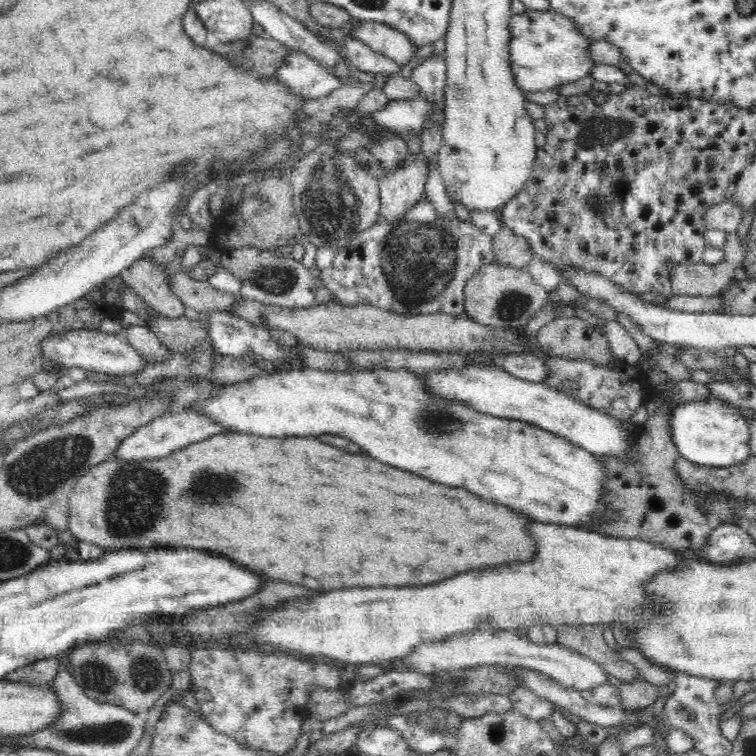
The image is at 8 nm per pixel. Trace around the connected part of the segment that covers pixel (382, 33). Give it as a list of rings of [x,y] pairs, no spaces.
[[[362,21],[355,25],[351,35],[366,43],[372,50],[388,56],[394,62],[405,65],[412,60],[418,48],[414,46],[411,38],[403,32],[394,30],[387,23]]]

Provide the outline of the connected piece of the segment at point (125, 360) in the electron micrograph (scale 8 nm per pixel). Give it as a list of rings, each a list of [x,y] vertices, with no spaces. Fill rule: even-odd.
[[[101,328],[88,329],[82,332],[68,332],[62,336],[52,336],[42,344],[42,354],[50,358],[53,364],[70,367],[78,367],[88,372],[102,373],[106,375],[128,376],[132,373],[138,373],[149,366],[146,357],[138,353],[128,341],[127,333],[124,330]]]

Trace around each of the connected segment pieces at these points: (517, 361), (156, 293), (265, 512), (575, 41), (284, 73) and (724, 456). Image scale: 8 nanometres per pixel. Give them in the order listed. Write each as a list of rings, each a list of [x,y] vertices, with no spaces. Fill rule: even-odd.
[[[526,353],[506,355],[502,363],[501,369],[508,374],[532,383],[544,384],[550,374],[546,362]]]
[[[148,258],[140,260],[135,266],[123,273],[122,280],[136,291],[142,301],[160,316],[168,319],[185,317],[186,306],[168,285],[168,275],[164,264]]]
[[[230,433],[212,436],[201,442],[190,444],[181,450],[175,451],[168,456],[159,459],[141,461],[108,459],[100,464],[93,465],[88,472],[78,479],[76,486],[72,488],[72,494],[68,500],[68,529],[77,538],[77,542],[84,541],[95,544],[106,551],[116,550],[144,550],[144,548],[195,548],[196,550],[208,550],[222,554],[248,570],[268,576],[272,580],[282,580],[289,584],[298,584],[312,590],[330,592],[332,590],[344,590],[344,588],[386,588],[386,586],[426,586],[440,580],[446,580],[458,572],[466,572],[470,568],[494,568],[502,563],[510,561],[529,561],[535,555],[535,544],[531,536],[526,532],[528,518],[518,516],[510,512],[506,506],[498,506],[492,502],[486,502],[464,488],[450,490],[442,484],[434,484],[432,480],[426,480],[422,476],[414,476],[408,472],[402,472],[398,468],[390,468],[386,464],[376,462],[370,456],[358,456],[348,454],[338,448],[332,448],[316,437],[282,437],[270,438],[248,433]],[[452,496],[452,504],[448,504],[448,498]]]
[[[530,10],[521,14],[512,14],[510,18],[510,67],[514,72],[516,85],[527,92],[556,90],[563,84],[589,76],[590,69],[595,65],[591,57],[589,44],[594,41],[581,33],[581,30],[565,16],[555,10],[538,12]]]
[[[292,51],[278,68],[276,76],[284,86],[306,101],[319,101],[346,83],[302,51]]]
[[[713,396],[704,402],[688,402],[675,407],[669,429],[679,455],[699,466],[732,467],[744,462],[750,454],[749,423],[732,404]]]

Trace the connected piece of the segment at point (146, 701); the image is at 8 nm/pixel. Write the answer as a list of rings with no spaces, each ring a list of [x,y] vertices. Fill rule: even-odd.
[[[112,638],[106,641],[97,641],[92,646],[80,646],[68,656],[70,662],[70,673],[74,680],[84,689],[88,697],[100,702],[118,705],[132,712],[150,710],[156,700],[164,696],[168,686],[172,684],[172,673],[166,664],[166,655],[160,647],[141,642],[130,643],[119,638]]]

